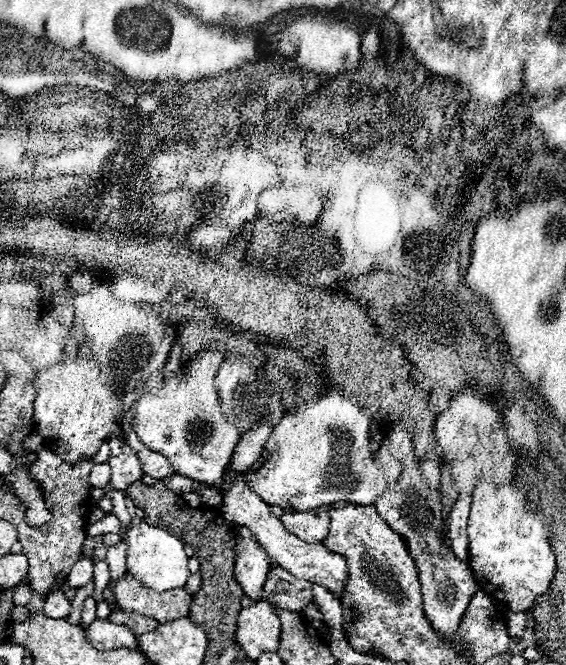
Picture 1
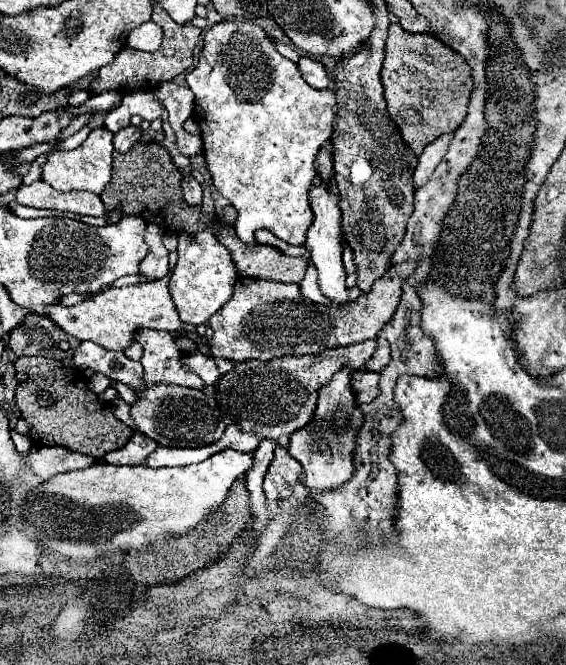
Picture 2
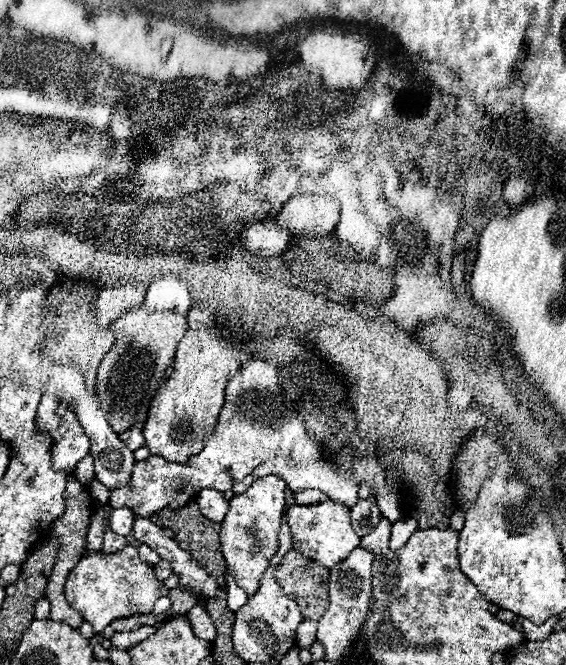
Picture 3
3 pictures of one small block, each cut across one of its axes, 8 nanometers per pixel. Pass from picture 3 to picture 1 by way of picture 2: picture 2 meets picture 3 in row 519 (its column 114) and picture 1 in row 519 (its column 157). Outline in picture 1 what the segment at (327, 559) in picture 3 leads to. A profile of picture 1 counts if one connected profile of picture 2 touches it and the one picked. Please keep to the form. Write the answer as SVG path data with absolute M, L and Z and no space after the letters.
M326 506L310 512L286 512L280 520L304 542L324 542L330 530L330 516Z

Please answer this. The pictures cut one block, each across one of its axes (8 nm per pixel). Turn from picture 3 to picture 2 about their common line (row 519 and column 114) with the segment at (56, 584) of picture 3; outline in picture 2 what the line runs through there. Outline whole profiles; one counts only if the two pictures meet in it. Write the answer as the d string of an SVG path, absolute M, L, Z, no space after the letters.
M158 4L154 6L152 12L152 20L162 26L164 30L164 40L158 52L140 52L140 50L132 50L128 46L122 48L122 54L118 54L118 58L114 58L114 62L110 66L104 66L98 72L98 78L92 82L92 92L108 92L108 90L116 90L120 94L128 94L130 90L152 90L162 82L168 82L172 78L176 78L178 74L186 72L192 62L194 62L194 48L200 40L202 30L192 26L192 24L176 24L170 14L166 10L162 10Z

